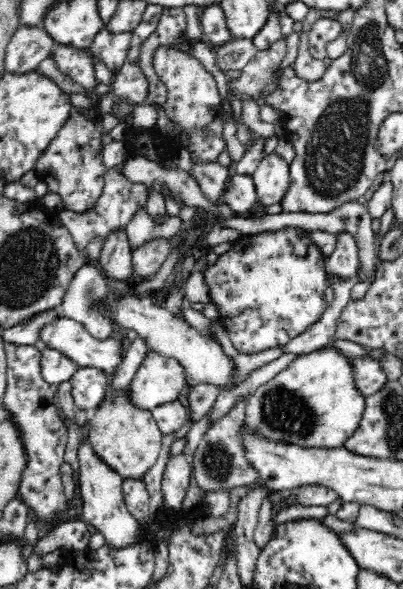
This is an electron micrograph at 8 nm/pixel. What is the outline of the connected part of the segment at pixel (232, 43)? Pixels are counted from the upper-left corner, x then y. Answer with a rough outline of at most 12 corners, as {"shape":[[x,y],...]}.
{"shape":[[251,38],[216,45],[222,71],[242,71],[259,51]]}

